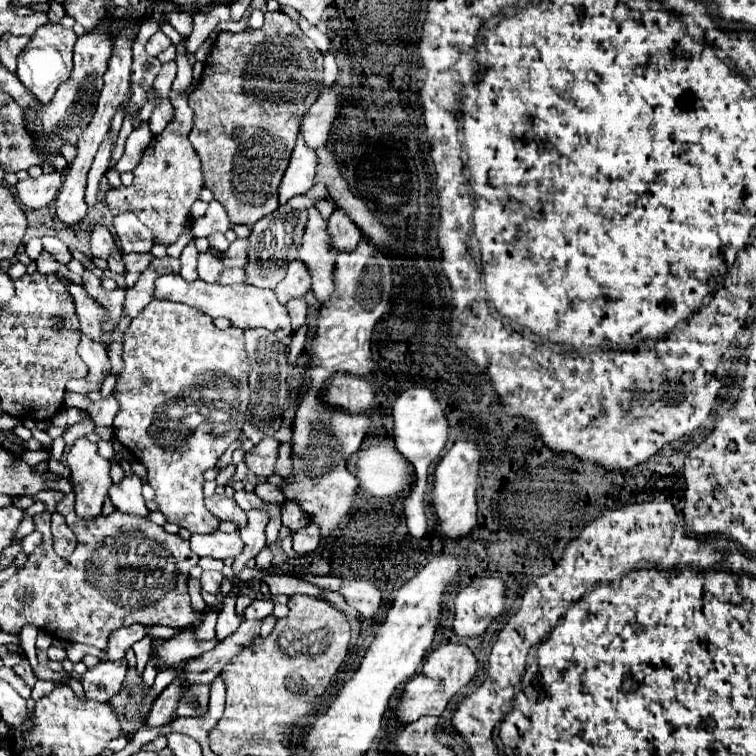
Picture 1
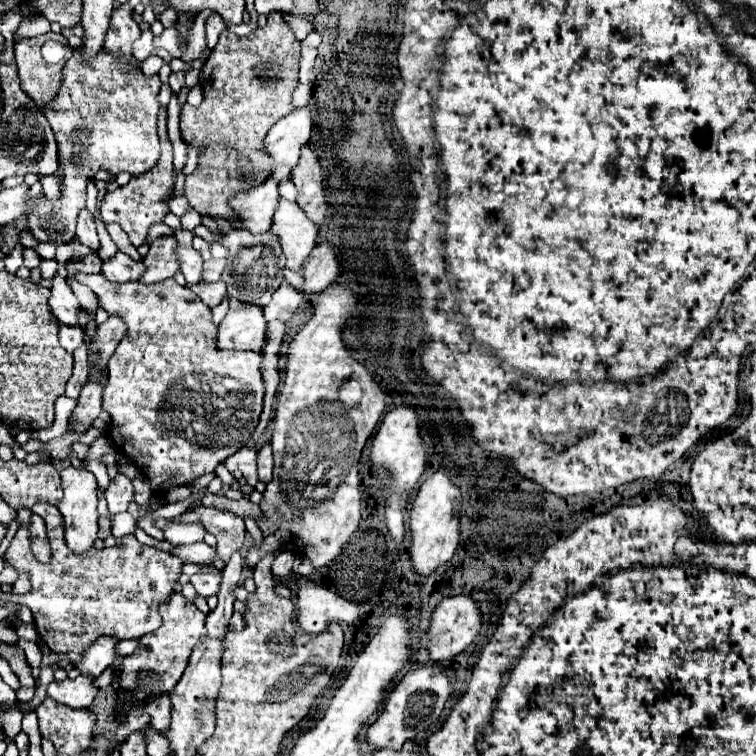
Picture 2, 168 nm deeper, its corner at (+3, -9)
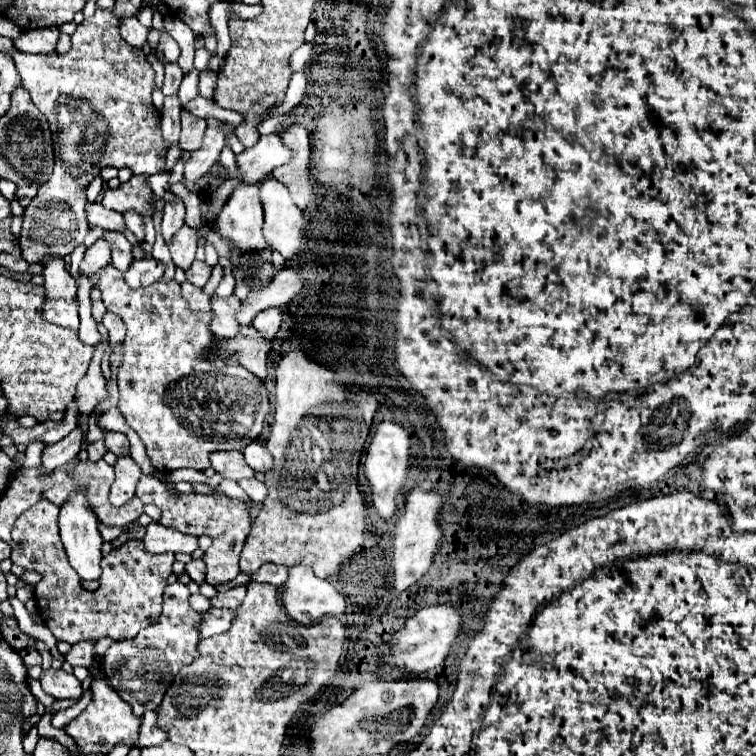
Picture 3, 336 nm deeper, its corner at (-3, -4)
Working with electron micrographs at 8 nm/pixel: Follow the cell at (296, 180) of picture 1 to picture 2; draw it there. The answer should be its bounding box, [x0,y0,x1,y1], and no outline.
[230,166,292,234]

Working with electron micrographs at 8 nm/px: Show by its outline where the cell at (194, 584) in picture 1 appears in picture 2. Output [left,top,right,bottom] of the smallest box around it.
[116,592,206,698]

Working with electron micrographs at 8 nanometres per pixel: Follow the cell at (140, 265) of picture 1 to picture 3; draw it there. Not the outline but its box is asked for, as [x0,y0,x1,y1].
[162,199,184,243]

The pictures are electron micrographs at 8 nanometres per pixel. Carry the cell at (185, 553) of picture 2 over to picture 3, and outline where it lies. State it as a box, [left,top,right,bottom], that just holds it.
[144,523,198,553]

